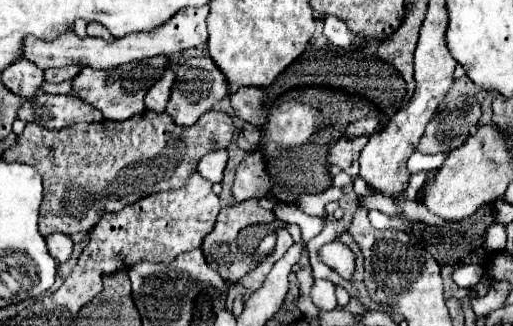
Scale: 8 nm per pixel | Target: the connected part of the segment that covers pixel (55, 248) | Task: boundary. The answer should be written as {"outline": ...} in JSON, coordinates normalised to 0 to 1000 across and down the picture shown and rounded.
{"outline":[[[111,715],[111,721],[96,721],[88,739],[92,739],[96,776],[103,782],[107,801],[123,807],[123,801],[135,794],[135,782],[138,782],[138,770],[142,770],[142,739],[138,739],[138,727],[131,727],[131,721],[123,721],[123,715]]]}

